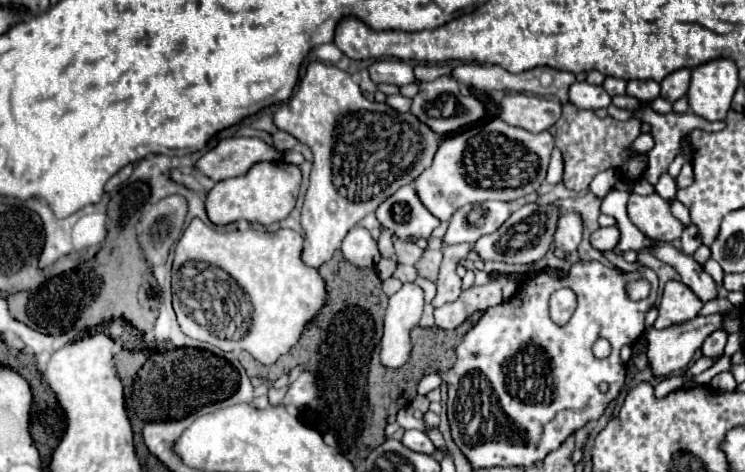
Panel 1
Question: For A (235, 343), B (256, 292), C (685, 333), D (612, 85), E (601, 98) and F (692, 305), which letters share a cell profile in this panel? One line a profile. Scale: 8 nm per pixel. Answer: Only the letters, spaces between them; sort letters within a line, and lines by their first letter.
A B
C
D
E
F

